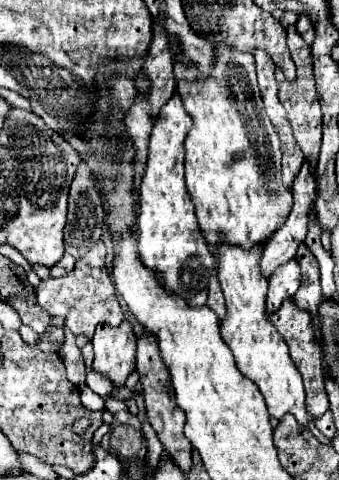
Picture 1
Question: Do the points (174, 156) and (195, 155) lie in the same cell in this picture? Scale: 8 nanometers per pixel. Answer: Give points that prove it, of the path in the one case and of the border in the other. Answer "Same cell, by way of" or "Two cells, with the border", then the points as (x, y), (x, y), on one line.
Two cells, with the border (177, 93), (180, 94), (184, 108), (193, 120), (192, 129), (184, 140), (185, 183), (189, 197), (194, 203), (199, 229), (204, 235)

